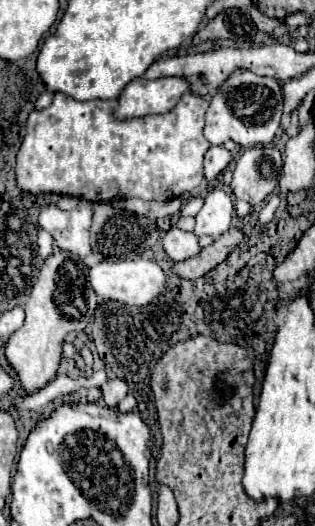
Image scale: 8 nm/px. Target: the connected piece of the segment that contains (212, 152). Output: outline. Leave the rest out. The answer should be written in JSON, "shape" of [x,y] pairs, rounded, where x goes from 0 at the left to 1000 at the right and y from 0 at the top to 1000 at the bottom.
{"shape":[[[667,278],[654,297],[648,297],[648,327],[654,327],[654,342],[679,342],[705,331],[705,323],[724,316],[724,308],[737,304],[730,289],[711,278]]]}

